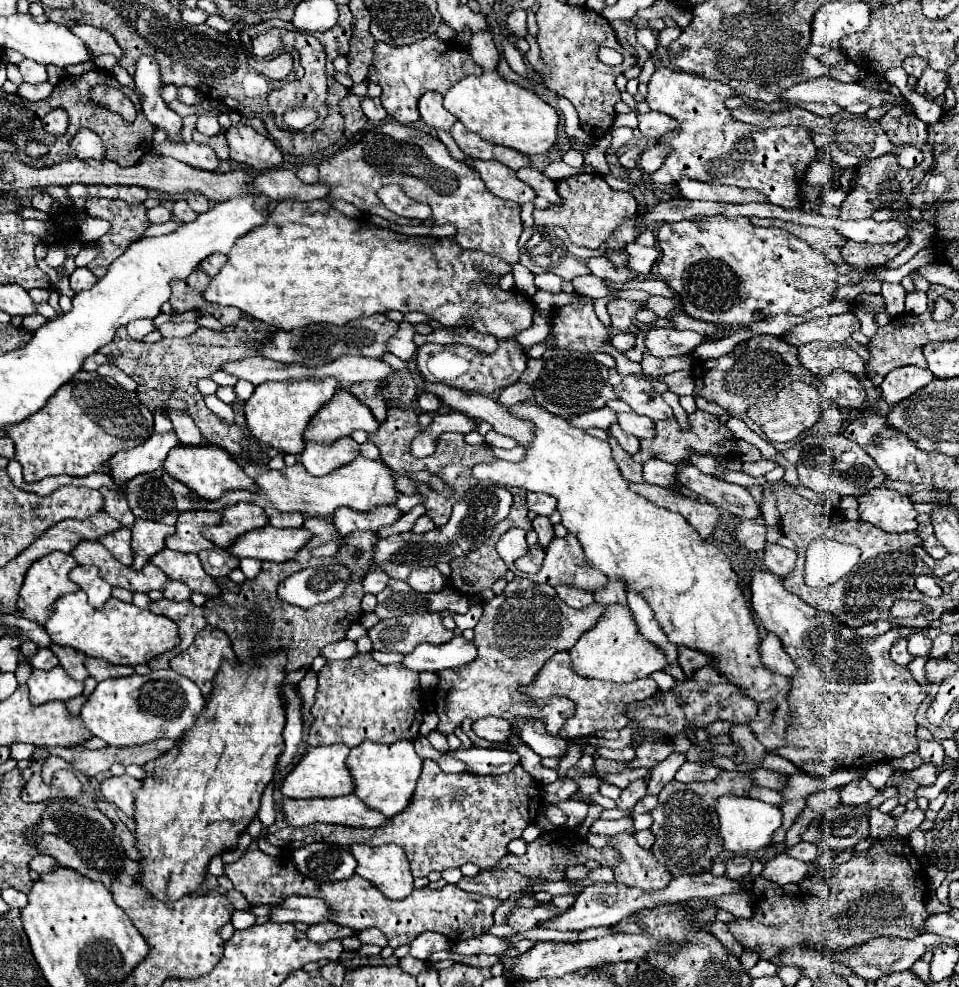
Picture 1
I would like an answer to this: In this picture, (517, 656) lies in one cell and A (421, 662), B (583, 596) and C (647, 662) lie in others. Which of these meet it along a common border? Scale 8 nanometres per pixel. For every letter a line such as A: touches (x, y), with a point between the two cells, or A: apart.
A: touches (462, 664)
B: touches (567, 604)
C: touches (589, 629)

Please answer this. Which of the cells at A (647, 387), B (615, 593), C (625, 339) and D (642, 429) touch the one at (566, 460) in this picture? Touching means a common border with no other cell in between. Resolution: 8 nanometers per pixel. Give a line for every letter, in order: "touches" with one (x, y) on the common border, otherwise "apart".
A: apart
B: touches (620, 579)
C: apart
D: apart

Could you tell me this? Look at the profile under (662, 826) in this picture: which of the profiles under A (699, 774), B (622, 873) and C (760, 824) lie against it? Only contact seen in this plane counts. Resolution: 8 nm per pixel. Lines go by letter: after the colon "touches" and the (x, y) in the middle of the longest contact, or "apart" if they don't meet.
A: touches (699, 781)
B: touches (661, 864)
C: touches (717, 814)

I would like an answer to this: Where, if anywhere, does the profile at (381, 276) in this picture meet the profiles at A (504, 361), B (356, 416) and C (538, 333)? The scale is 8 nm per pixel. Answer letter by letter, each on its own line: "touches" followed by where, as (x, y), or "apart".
A: touches (507, 341)
B: apart
C: touches (527, 328)

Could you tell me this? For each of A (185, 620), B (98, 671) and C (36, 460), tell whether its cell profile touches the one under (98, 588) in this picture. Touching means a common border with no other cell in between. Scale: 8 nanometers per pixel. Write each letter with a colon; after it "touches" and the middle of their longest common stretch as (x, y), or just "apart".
A: apart
B: apart
C: apart

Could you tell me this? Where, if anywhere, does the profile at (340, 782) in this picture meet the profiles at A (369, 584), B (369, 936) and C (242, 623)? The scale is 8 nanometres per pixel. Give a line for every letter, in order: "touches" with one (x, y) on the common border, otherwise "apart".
A: apart
B: apart
C: apart

